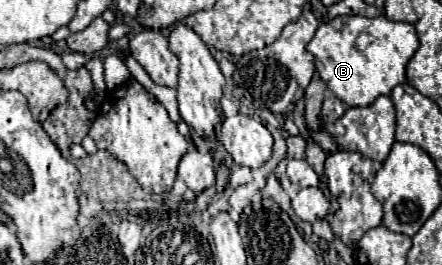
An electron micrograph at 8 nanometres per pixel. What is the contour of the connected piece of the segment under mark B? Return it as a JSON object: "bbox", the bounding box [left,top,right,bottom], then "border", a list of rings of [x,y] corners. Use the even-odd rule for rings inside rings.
{"bbox":[308,16,420,108],"border":[[[342,16],[316,30],[312,42],[308,44],[308,52],[314,54],[316,70],[328,90],[348,106],[364,108],[378,96],[388,96],[394,86],[406,82],[406,66],[418,46],[420,40],[416,28],[408,22],[394,22],[386,16]],[[362,32],[368,32],[374,38],[374,42],[364,50],[356,48],[356,38]]]}

